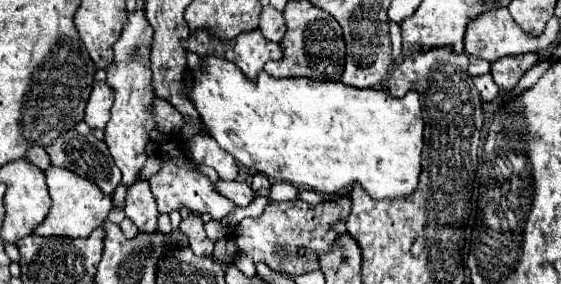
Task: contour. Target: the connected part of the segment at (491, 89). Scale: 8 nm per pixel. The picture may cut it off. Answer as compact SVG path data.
M481 75L481 77L475 77L473 81L475 81L475 87L479 89L481 99L483 99L485 103L491 103L491 101L497 97L499 87L495 85L495 81L493 81L491 75Z

